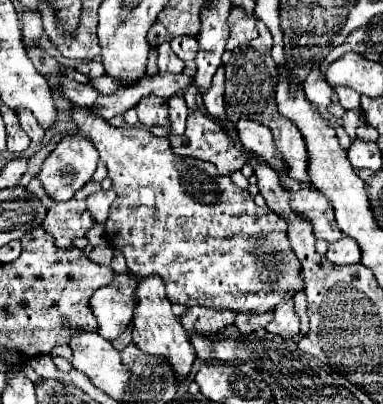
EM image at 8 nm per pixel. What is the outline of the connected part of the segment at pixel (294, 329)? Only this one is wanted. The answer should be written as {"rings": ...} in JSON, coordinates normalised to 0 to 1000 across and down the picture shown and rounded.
{"rings":[[[760,743],[755,752],[734,752],[734,762],[718,762],[718,787],[697,802],[692,817],[702,817],[708,827],[728,827],[739,842],[755,842],[781,827],[781,787],[765,767]]]}

